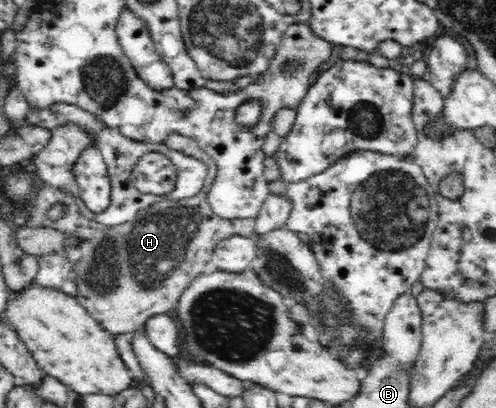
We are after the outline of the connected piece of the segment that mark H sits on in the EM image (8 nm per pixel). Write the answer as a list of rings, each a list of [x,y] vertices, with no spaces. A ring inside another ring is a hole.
[[[177,133],[169,134],[164,144],[203,161],[207,166],[203,190],[196,196],[184,199],[181,204],[175,200],[159,200],[146,210],[141,209],[131,222],[117,226],[106,227],[85,218],[71,195],[47,187],[38,177],[35,178],[38,198],[30,210],[27,224],[31,227],[61,229],[69,237],[87,236],[87,248],[79,248],[75,252],[75,248],[69,244],[62,252],[77,264],[77,300],[87,307],[87,312],[104,329],[114,335],[143,330],[147,319],[173,310],[183,291],[205,272],[205,264],[210,261],[215,246],[221,240],[229,236],[254,235],[256,219],[229,220],[212,213],[207,192],[216,176],[217,166],[207,152],[194,139]],[[54,207],[63,207],[63,214],[58,219],[51,219],[49,215]]]

